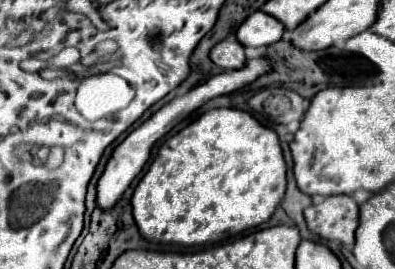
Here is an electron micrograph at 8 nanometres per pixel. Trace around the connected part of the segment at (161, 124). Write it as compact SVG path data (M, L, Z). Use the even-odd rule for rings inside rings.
M265 57L251 59L251 61L247 61L247 65L245 65L243 69L237 69L237 71L231 71L231 73L225 73L225 71L223 71L223 73L211 77L207 83L195 87L195 89L189 91L187 95L173 99L173 101L167 103L163 109L159 109L149 121L145 121L141 127L137 127L135 131L131 131L131 133L127 135L127 139L125 139L121 145L117 145L117 147L113 149L113 153L111 153L107 165L105 165L105 171L101 173L101 177L99 177L99 181L97 181L97 207L99 207L101 211L113 209L115 201L121 199L121 195L125 193L125 189L131 185L131 181L133 181L133 179L141 173L141 169L145 167L145 163L147 163L147 159L149 159L149 155L151 155L153 143L155 143L157 139L161 139L165 133L169 133L179 121L183 121L189 113L193 113L195 109L199 109L199 107L201 107L203 103L207 103L209 99L213 99L213 97L217 97L217 95L233 93L235 89L239 89L239 87L243 87L243 85L249 85L251 81L255 81L259 75L263 75L263 73L267 73L267 71L271 71L271 63L269 63Z

